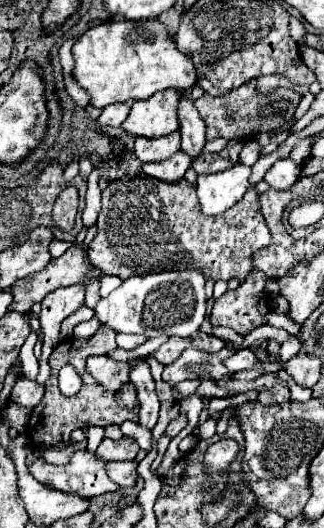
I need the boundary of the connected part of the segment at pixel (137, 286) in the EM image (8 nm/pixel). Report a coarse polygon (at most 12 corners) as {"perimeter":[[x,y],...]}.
{"perimeter":[[200,270],[124,280],[96,318],[116,332],[190,336],[206,316]]}

